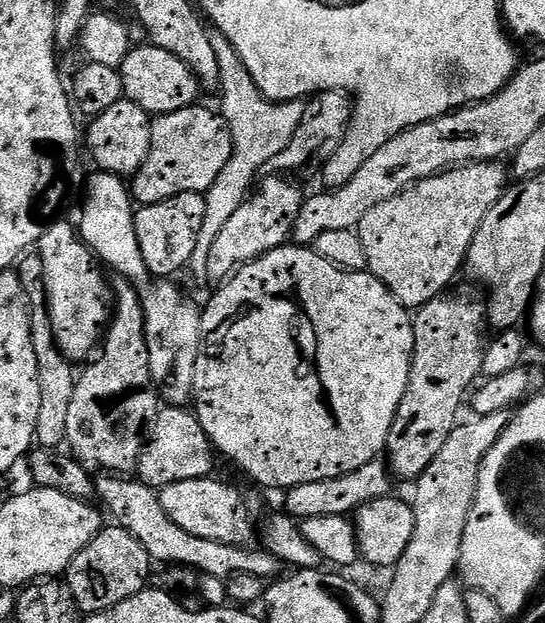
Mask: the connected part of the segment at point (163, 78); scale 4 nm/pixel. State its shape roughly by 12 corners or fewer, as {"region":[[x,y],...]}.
{"region":[[136,45],[118,69],[126,101],[152,116],[196,105],[195,73]]}

